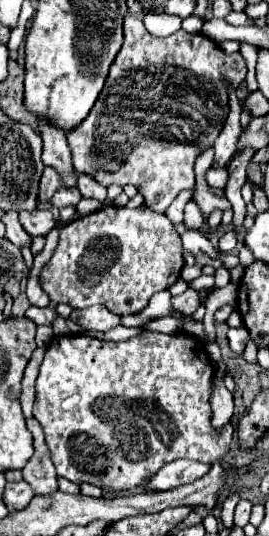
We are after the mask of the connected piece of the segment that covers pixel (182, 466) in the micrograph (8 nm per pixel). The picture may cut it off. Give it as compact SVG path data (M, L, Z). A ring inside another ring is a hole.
M176 459L166 463L156 475L148 477L142 489L146 491L166 491L174 489L178 485L192 483L194 479L206 475L210 471L210 465L198 463L198 461L186 461L186 459Z

